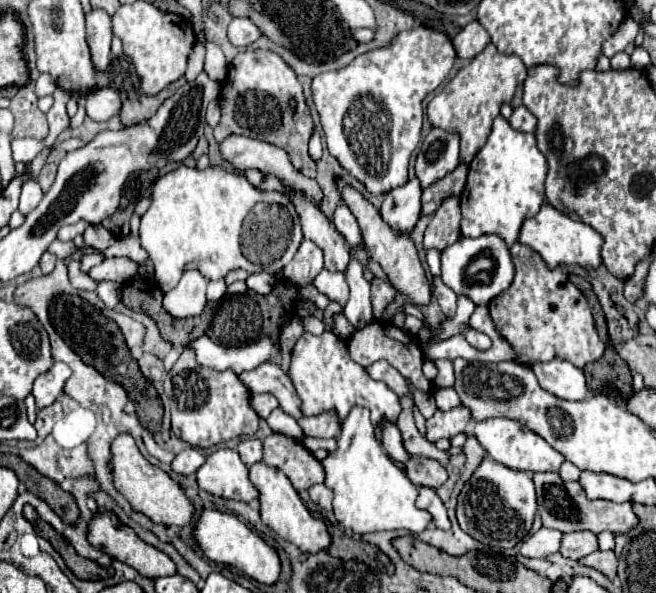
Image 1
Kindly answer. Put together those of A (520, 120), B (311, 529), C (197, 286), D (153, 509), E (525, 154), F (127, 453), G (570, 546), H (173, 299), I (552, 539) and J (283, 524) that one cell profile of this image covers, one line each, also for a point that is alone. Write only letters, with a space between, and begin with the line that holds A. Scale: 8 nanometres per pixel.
A
B J
C H
D F
E
G
I

